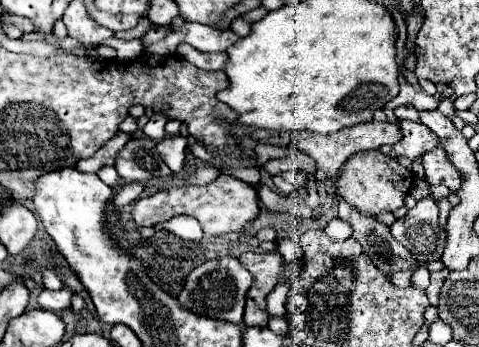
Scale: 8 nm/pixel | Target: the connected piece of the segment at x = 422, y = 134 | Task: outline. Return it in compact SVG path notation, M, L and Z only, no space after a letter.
M402 120L400 128L404 132L402 140L392 144L392 146L382 146L380 152L386 156L408 156L410 160L420 158L424 152L434 150L438 146L438 138L436 134L424 126L422 122L410 122L410 120Z

